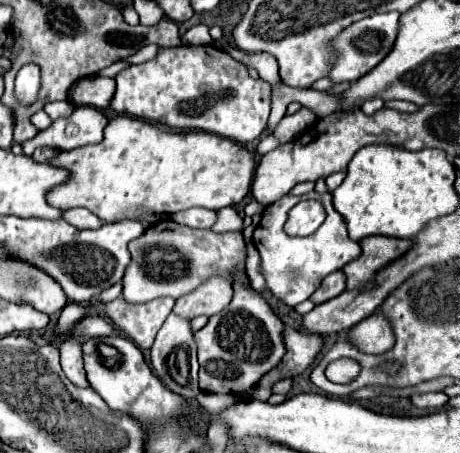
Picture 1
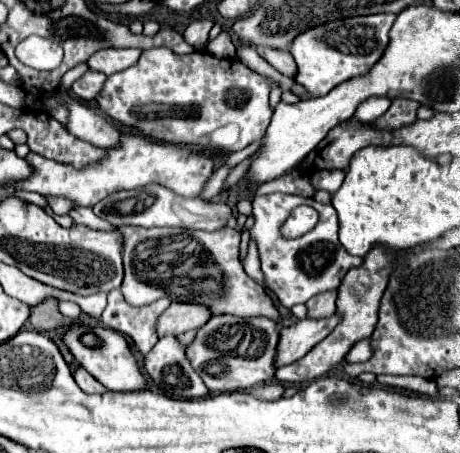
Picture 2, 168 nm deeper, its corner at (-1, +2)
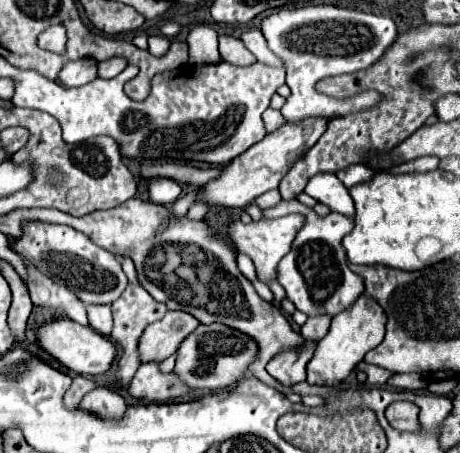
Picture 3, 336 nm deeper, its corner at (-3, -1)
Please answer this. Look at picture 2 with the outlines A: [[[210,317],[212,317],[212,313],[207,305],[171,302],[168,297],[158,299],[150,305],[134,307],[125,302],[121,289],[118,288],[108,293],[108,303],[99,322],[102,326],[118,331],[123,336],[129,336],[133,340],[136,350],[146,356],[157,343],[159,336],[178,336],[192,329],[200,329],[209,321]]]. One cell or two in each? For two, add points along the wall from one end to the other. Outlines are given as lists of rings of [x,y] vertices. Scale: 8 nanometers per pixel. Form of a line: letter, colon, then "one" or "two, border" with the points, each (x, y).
A: two, border (171, 302), (157, 318), (155, 329), (158, 336)

